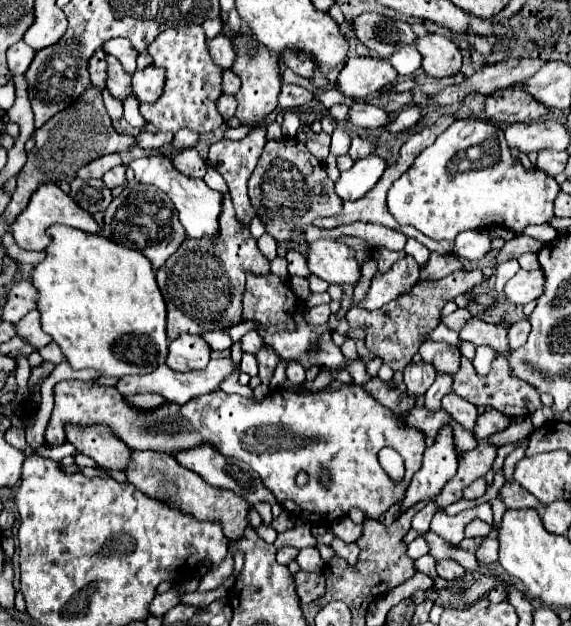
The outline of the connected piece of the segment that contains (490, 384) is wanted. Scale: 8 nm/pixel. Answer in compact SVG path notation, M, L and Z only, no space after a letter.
M462 357L462 367L460 367L460 371L456 373L456 379L454 379L454 393L458 393L460 397L464 397L466 401L470 401L474 405L494 407L494 409L498 409L506 415L512 415L512 417L524 417L524 409L528 413L534 413L540 407L540 395L532 387L528 387L528 383L524 383L522 379L518 379L510 373L506 357L496 357L490 373L484 375L484 377L476 375L472 363Z

